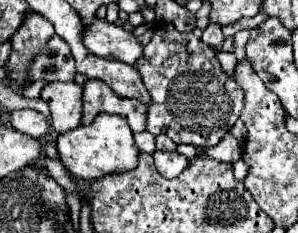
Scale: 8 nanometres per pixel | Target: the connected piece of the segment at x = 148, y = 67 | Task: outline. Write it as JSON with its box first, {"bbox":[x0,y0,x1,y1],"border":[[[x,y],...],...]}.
{"bbox":[134,23,244,147],"border":[[[172,23],[154,25],[152,41],[144,47],[144,57],[134,67],[152,97],[146,125],[152,135],[166,135],[174,143],[190,143],[194,147],[214,145],[220,135],[234,127],[242,113],[244,93],[222,71],[216,53],[192,33],[178,33]]]}

